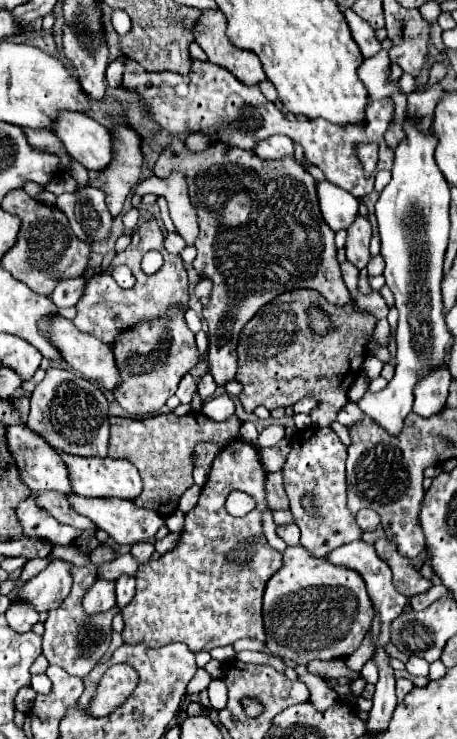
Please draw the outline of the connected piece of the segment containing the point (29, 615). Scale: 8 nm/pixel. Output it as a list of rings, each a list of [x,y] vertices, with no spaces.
[[[16,599],[10,603],[10,607],[6,611],[6,619],[14,631],[26,633],[34,627],[34,623],[38,623],[38,611],[30,603]]]

